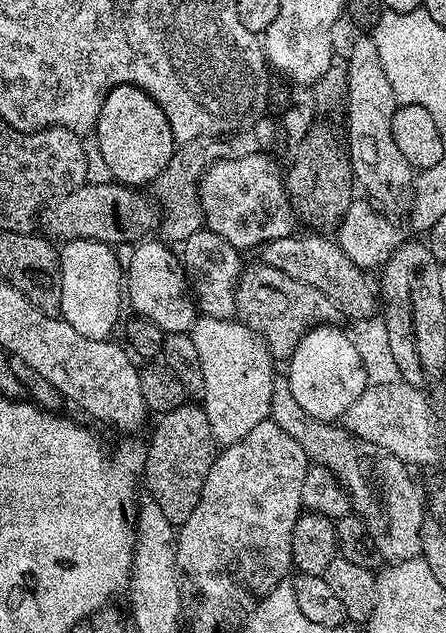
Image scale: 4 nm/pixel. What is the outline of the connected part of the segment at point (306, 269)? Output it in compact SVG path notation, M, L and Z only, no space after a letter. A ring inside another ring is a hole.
M296 232L287 238L278 238L267 243L261 250L262 261L280 272L285 272L294 280L320 289L344 315L361 318L363 310L369 311L369 298L377 298L376 291L367 279L370 277L361 267L353 264L353 260L349 260L345 252L341 252L338 241L331 239L330 242L327 236L319 232L306 233ZM361 302L365 302L365 308Z

